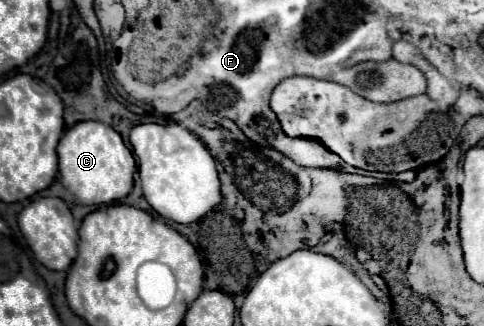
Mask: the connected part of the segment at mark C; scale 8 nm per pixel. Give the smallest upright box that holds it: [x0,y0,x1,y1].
[57,121,137,205]

